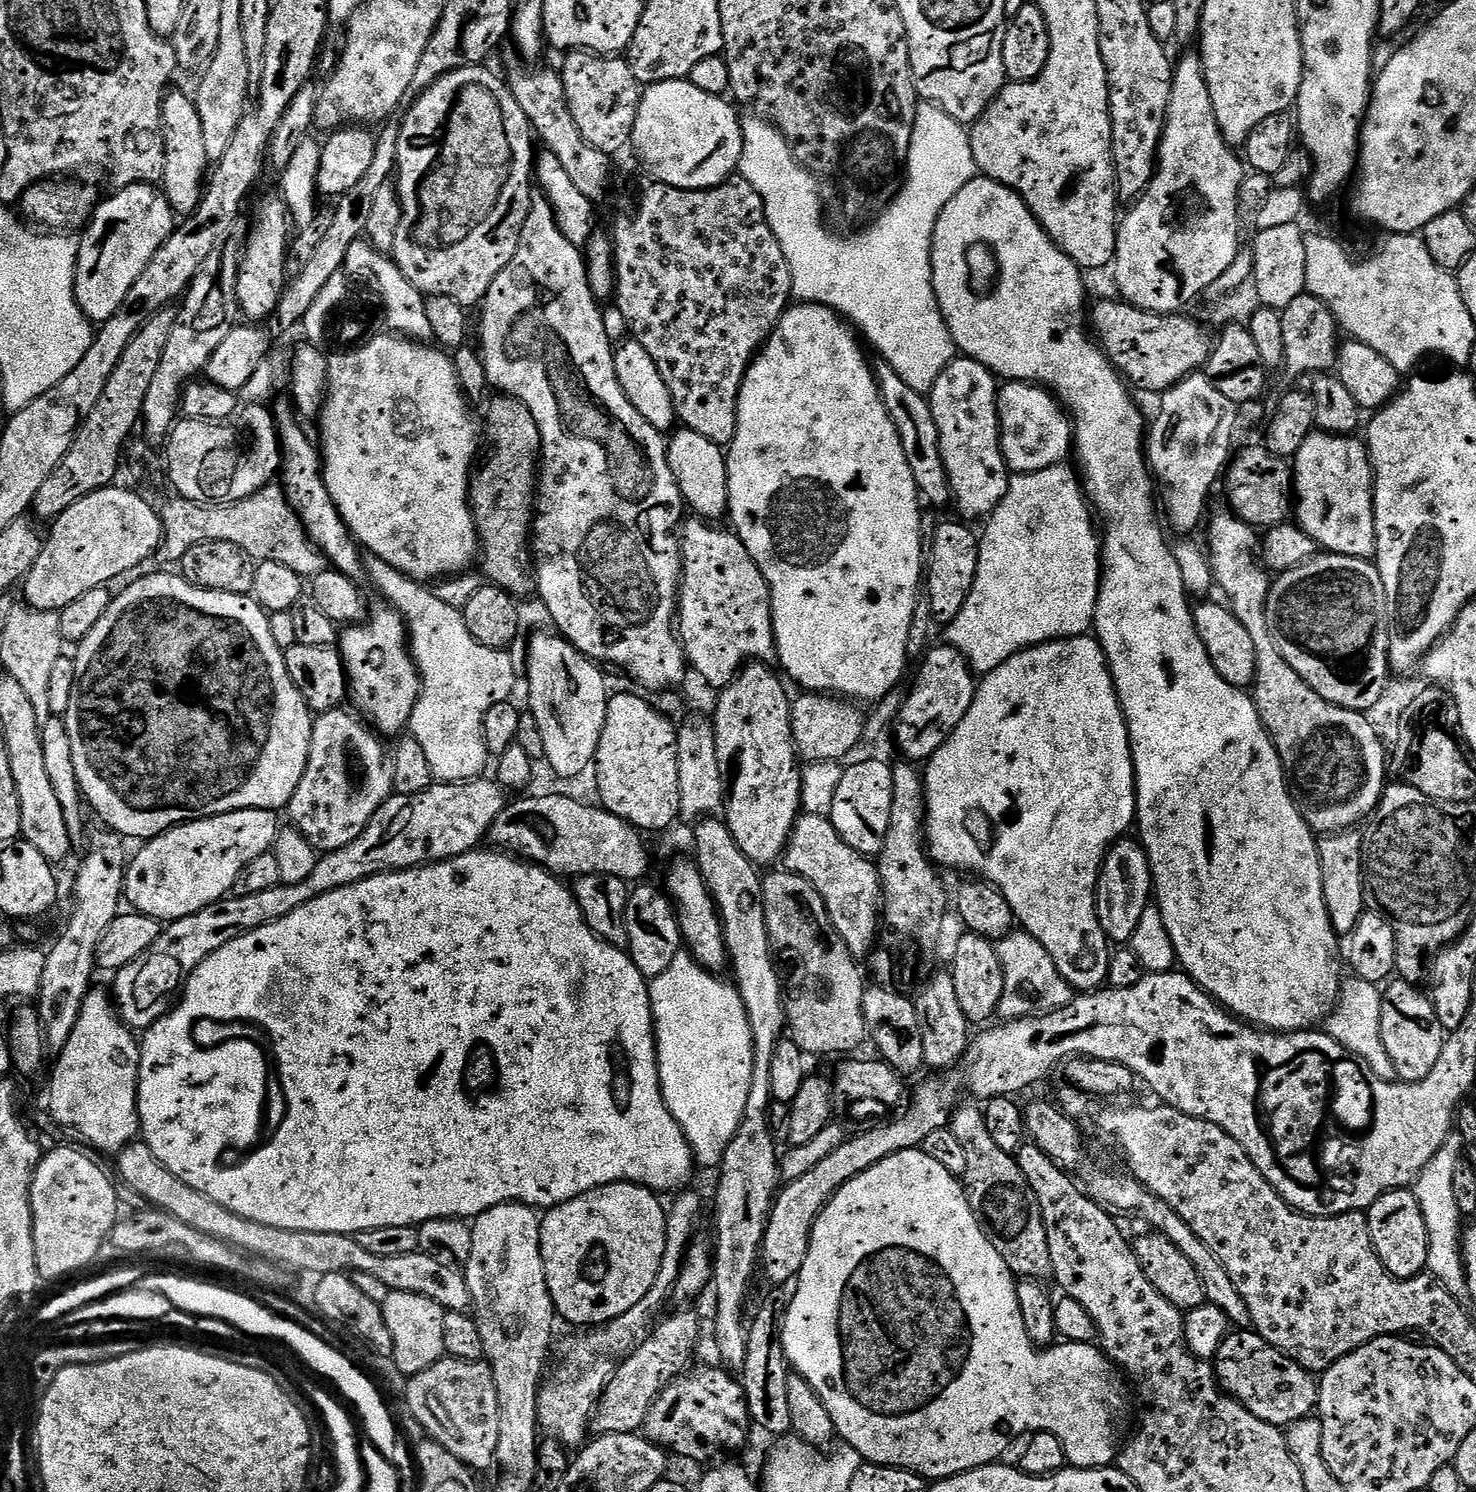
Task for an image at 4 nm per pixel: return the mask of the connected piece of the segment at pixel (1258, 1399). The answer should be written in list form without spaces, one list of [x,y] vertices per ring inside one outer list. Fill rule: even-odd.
[[[1232,1330],[1228,1337],[1222,1342],[1214,1361],[1214,1371],[1216,1383],[1232,1399],[1236,1400],[1254,1418],[1265,1420],[1267,1424],[1277,1426],[1289,1426],[1296,1420],[1311,1417],[1318,1408],[1318,1380],[1313,1373],[1307,1372],[1298,1362],[1294,1362],[1287,1354],[1278,1351],[1274,1346],[1270,1346],[1264,1341],[1255,1330]]]

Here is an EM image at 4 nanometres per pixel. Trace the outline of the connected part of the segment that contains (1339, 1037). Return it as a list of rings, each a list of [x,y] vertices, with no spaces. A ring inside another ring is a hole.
[[[1345,979],[1340,989],[1340,999],[1326,1021],[1326,1031],[1343,1048],[1350,1050],[1360,1060],[1364,1060],[1378,1074],[1378,1078],[1395,1081],[1394,1062],[1390,1062],[1390,1054],[1386,1054],[1386,1045],[1382,1042],[1382,1002],[1384,993],[1377,985],[1357,980]]]

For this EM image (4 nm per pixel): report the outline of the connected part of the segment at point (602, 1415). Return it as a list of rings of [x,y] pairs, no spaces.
[[[688,1310],[678,1311],[653,1327],[648,1337],[641,1344],[635,1345],[616,1365],[616,1373],[610,1378],[596,1405],[596,1414],[590,1425],[596,1436],[639,1433],[646,1422],[646,1414],[650,1414],[650,1406],[654,1406],[662,1389],[671,1380],[689,1371],[693,1363],[691,1360],[696,1356],[696,1347],[700,1344],[700,1316],[696,1312],[684,1312]]]

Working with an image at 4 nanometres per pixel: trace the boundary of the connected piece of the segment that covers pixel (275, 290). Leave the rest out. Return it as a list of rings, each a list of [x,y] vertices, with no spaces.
[[[279,195],[268,196],[256,208],[256,221],[250,224],[250,231],[243,242],[243,253],[240,257],[240,270],[237,274],[237,294],[240,303],[240,311],[245,317],[249,316],[249,321],[264,322],[267,316],[271,317],[280,304],[280,299],[284,293],[290,277],[287,272],[288,250],[290,237],[293,235],[294,225],[288,209],[284,206],[284,201]]]

